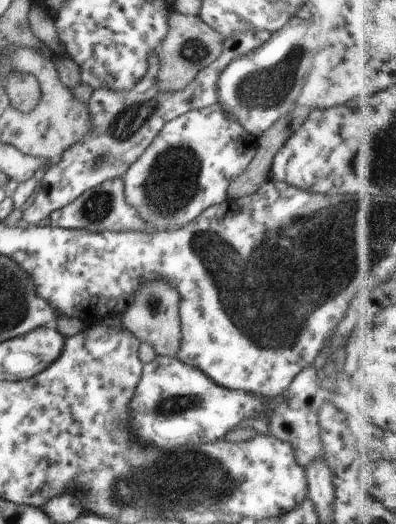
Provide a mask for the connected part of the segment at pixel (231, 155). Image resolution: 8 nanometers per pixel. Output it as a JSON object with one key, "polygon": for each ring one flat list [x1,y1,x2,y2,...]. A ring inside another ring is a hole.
{"polygon":[[218,103,205,109,192,109,167,122,142,156,126,171,122,178,126,202,152,227,180,228,197,219,207,208,224,205,228,200,230,183,245,171,256,156,257,140,258,137,250,136,237,120,228,117]]}

